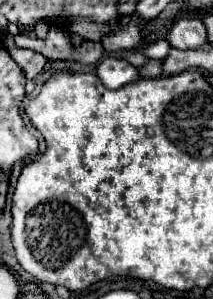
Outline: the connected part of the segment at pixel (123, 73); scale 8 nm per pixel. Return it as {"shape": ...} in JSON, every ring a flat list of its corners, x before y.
{"shape":[[106,57,96,65,96,75,108,89,120,89,124,83,138,79,138,69,118,57]]}

